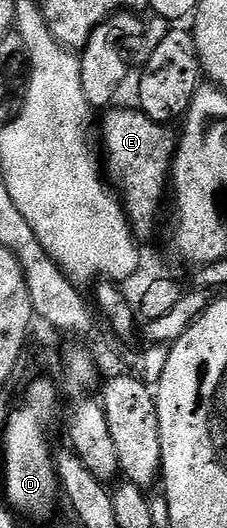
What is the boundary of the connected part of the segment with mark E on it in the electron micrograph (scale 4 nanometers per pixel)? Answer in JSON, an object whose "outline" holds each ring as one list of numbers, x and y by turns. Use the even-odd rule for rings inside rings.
{"outline":[[111,109,106,119,102,122,102,146,106,149,104,154,104,174,109,185,116,188,120,195,120,201,126,208,126,216,130,220,130,226,134,229,139,239,145,240,154,230,158,222,158,213,162,210,162,197,167,197,168,183,170,180,170,164,174,161,174,147,176,134,169,125,154,122,152,119,137,109,114,110]]}

